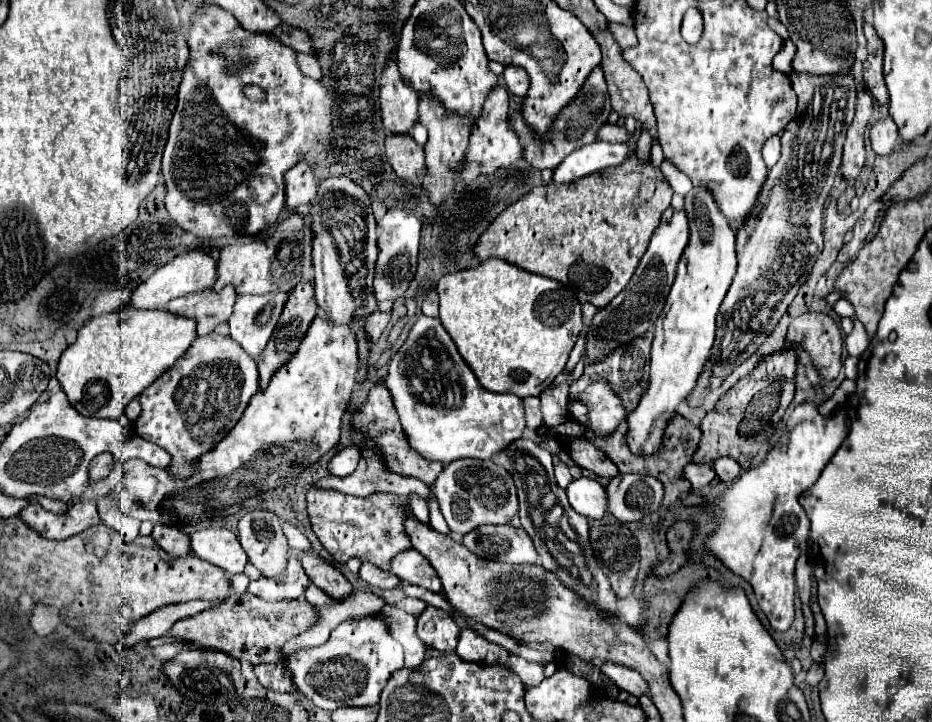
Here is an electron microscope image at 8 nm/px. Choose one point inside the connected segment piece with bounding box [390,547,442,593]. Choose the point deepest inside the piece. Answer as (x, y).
(411, 567)

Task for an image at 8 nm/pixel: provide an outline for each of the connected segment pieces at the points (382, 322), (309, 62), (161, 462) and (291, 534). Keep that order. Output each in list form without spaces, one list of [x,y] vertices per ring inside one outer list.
[[[375,311],[366,316],[364,319],[364,330],[366,331],[366,335],[368,335],[368,339],[371,343],[378,341],[379,337],[388,325],[391,315],[392,311],[388,313]]]
[[[298,53],[298,65],[300,65],[302,75],[308,75],[308,77],[312,77],[312,79],[320,79],[320,77],[322,77],[322,69],[320,69],[318,61],[316,61],[312,55]]]
[[[154,445],[154,449],[156,449],[156,455],[152,455],[152,457],[142,457],[146,463],[150,463],[150,465],[154,465],[154,467],[164,467],[164,465],[170,465],[170,455],[166,453],[166,451],[162,451],[160,447],[156,447]]]
[[[284,521],[282,527],[284,527],[284,535],[288,537],[292,549],[296,549],[296,551],[310,551],[310,541],[300,533],[300,529],[296,525],[292,525],[290,521]]]

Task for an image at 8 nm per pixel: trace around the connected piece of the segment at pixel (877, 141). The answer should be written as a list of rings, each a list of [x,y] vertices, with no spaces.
[[[890,115],[880,117],[870,127],[870,143],[878,155],[890,155],[894,151],[896,141],[898,141],[898,131],[896,131],[896,123],[890,119]]]

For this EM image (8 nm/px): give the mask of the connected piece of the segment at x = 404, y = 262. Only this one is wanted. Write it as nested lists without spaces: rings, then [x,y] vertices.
[[[390,209],[388,215],[382,219],[382,231],[378,237],[380,253],[378,253],[376,277],[374,277],[374,291],[378,301],[398,299],[400,295],[404,295],[416,273],[418,243],[420,243],[420,221],[404,209]]]

